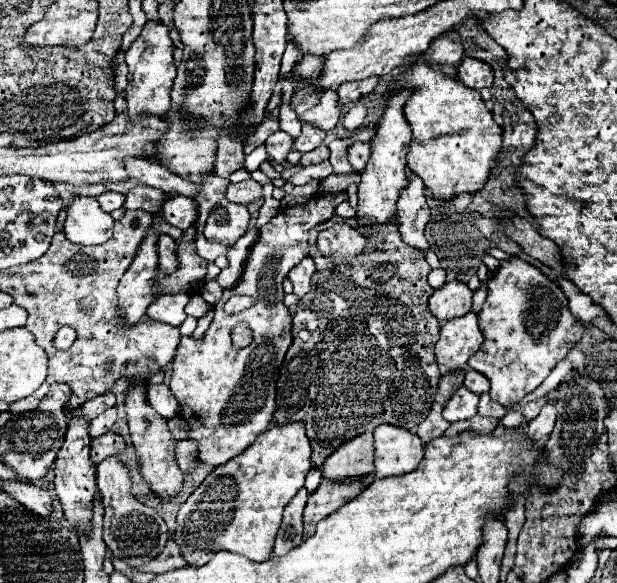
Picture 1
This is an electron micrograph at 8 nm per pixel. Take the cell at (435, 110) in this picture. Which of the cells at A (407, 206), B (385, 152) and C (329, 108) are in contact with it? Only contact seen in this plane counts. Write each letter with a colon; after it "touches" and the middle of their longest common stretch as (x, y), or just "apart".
A: touches (420, 179)
B: touches (407, 122)
C: apart

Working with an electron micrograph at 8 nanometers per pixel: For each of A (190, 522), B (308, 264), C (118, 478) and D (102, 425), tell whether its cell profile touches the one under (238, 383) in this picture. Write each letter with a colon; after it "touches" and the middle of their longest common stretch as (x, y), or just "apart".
A: touches (241, 451)
B: touches (296, 265)
C: apart
D: apart

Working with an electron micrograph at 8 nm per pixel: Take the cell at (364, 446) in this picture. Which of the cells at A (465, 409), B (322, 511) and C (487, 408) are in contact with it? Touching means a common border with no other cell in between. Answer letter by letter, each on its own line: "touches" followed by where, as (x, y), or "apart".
A: apart
B: touches (346, 479)
C: apart

